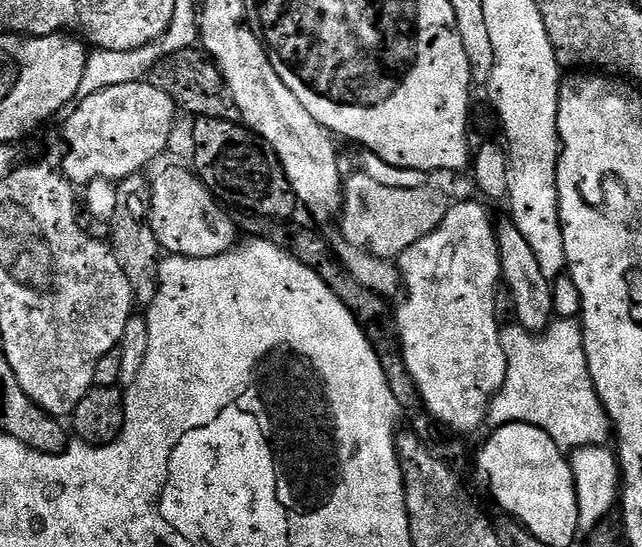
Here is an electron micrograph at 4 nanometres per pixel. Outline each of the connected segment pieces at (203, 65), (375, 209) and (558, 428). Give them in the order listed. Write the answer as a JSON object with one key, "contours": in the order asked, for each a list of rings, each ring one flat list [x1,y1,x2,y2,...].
{"contours":[[[193,46,163,56,152,67,146,80,174,101,181,113,189,112,192,118,205,116,219,120,240,120,240,111,226,86,220,68,212,61,212,57,199,47]],[[356,172,343,181,344,202,338,217,340,232,345,241,355,248,371,252,381,258,398,258,426,234,430,234,446,218,450,207,436,188,399,188,396,184,383,184,364,172]],[[553,319,543,332,528,332,512,322,500,333,508,359,506,382,492,397,487,423,493,429,507,424,538,426,554,438,559,448,575,450,604,446,613,435,604,404,594,390,586,362,584,329,579,319]]]}

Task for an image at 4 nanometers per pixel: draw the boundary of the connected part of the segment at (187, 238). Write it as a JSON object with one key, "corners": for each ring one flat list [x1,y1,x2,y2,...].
{"corners":[[168,168,158,173,156,180,154,176,151,186,152,209,148,221,165,253,186,258,214,258,237,247,237,221,228,217,229,209,218,203,195,171]]}

